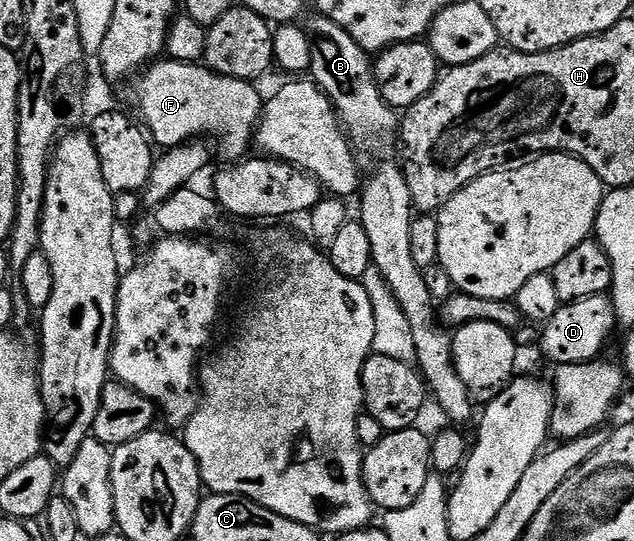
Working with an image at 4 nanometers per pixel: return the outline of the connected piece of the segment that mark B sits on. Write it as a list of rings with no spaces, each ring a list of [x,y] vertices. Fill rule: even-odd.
[[[308,16],[305,21],[309,43],[313,47],[310,76],[335,106],[354,152],[359,155],[364,153],[375,161],[383,161],[368,177],[366,174],[361,185],[361,196],[358,198],[360,201],[357,217],[369,235],[372,266],[381,271],[385,283],[389,283],[389,291],[397,295],[397,303],[401,303],[401,311],[405,311],[409,327],[413,327],[417,368],[428,390],[433,394],[433,401],[443,408],[445,416],[452,417],[455,421],[467,421],[471,417],[473,394],[467,390],[465,383],[461,383],[461,375],[457,375],[451,350],[452,334],[437,320],[437,305],[431,302],[431,289],[423,278],[426,277],[424,270],[419,269],[417,263],[413,263],[413,250],[409,244],[409,231],[413,220],[409,183],[402,168],[387,161],[397,153],[400,118],[381,95],[379,85],[375,82],[373,61],[368,50],[361,48],[340,25],[333,23],[331,17],[314,16]]]

